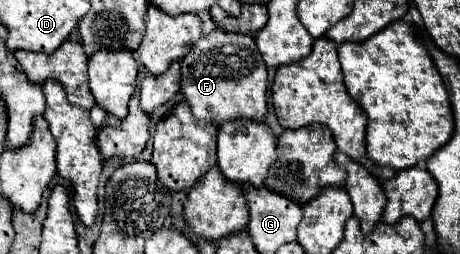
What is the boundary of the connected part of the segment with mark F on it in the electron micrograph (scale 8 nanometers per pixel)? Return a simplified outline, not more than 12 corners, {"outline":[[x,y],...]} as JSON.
{"outline":[[213,29],[181,61],[197,119],[263,121],[251,33]]}

